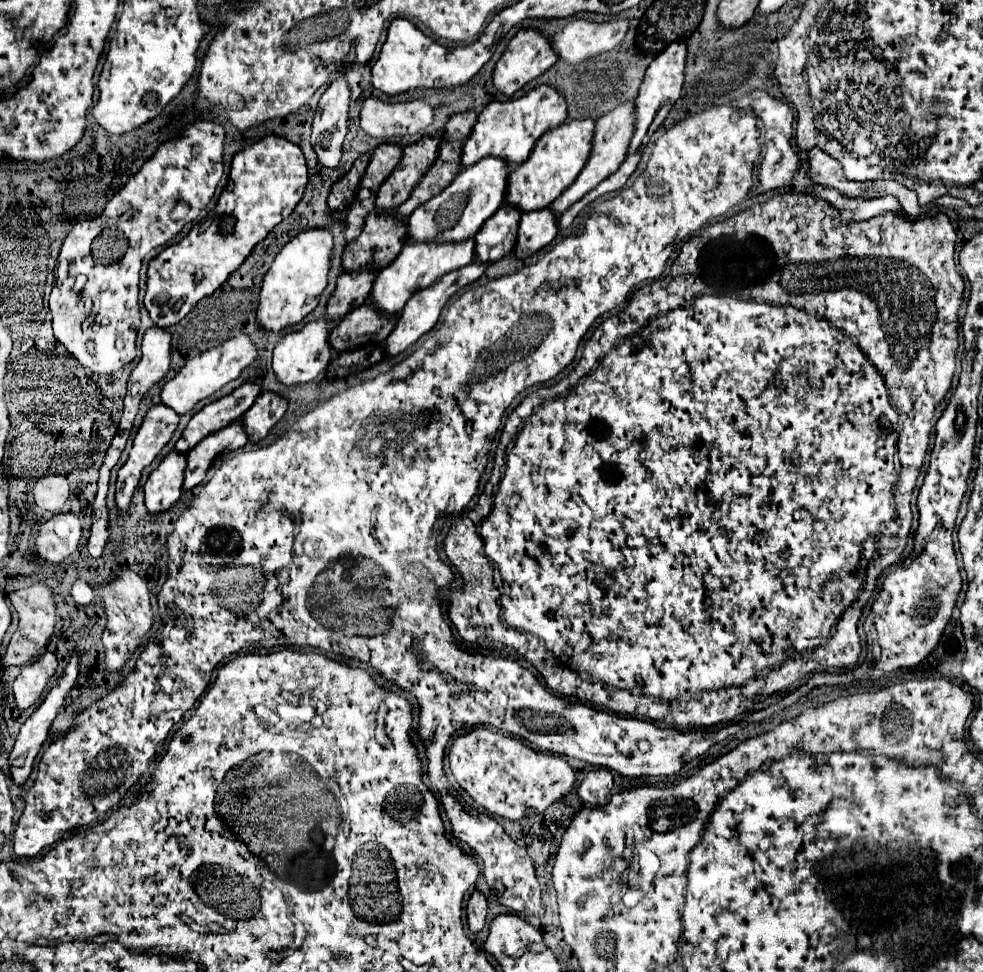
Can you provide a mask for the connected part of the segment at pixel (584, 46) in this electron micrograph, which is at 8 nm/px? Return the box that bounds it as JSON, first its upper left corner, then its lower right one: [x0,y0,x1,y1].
[554,18,628,64]

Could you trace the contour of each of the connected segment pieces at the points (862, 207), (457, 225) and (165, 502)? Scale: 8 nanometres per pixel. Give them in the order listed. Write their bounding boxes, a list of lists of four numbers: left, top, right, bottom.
[[814,186,900,220],[408,156,510,242],[144,450,186,514]]

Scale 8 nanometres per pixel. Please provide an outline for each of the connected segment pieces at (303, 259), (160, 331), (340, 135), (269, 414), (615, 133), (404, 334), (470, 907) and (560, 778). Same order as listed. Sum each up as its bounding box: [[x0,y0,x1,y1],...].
[[258,228,334,332],[118,326,170,432],[312,74,350,168],[240,390,288,442],[550,100,636,214],[384,260,488,356],[466,892,486,932],[448,728,576,820]]

